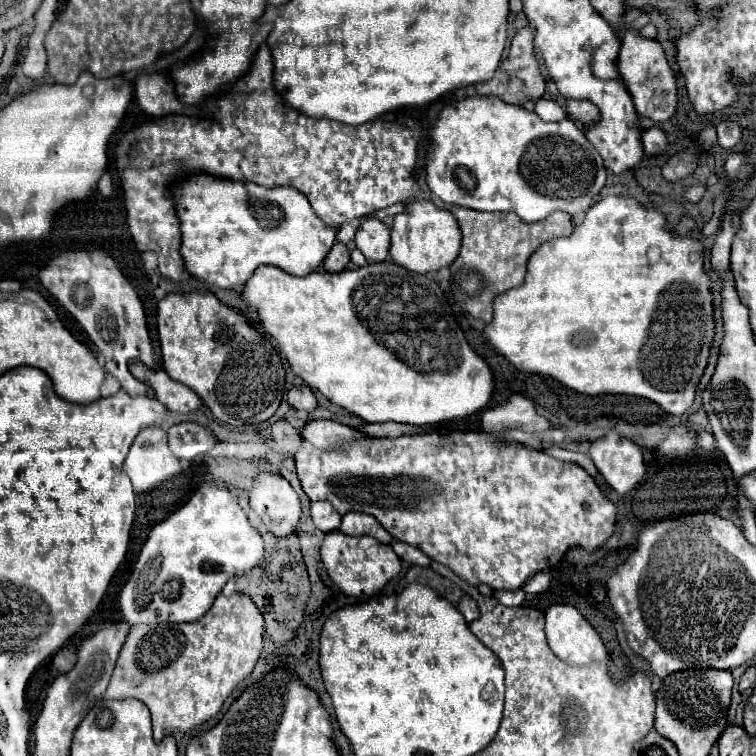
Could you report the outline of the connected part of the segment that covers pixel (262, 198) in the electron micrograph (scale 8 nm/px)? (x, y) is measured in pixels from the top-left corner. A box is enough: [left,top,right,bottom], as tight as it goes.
[176,174,336,288]

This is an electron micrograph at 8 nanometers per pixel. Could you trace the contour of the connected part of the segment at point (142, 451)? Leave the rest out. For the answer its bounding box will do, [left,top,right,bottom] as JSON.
[124,428,182,492]

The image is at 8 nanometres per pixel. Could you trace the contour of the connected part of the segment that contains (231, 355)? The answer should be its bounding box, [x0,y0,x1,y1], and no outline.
[158,292,286,426]

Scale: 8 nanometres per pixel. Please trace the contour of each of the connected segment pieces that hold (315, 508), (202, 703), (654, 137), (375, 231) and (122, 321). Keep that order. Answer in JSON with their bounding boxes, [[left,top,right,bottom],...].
[[310,502,342,534],[102,594,264,742],[642,128,670,154],[356,218,390,262],[40,250,154,396]]

